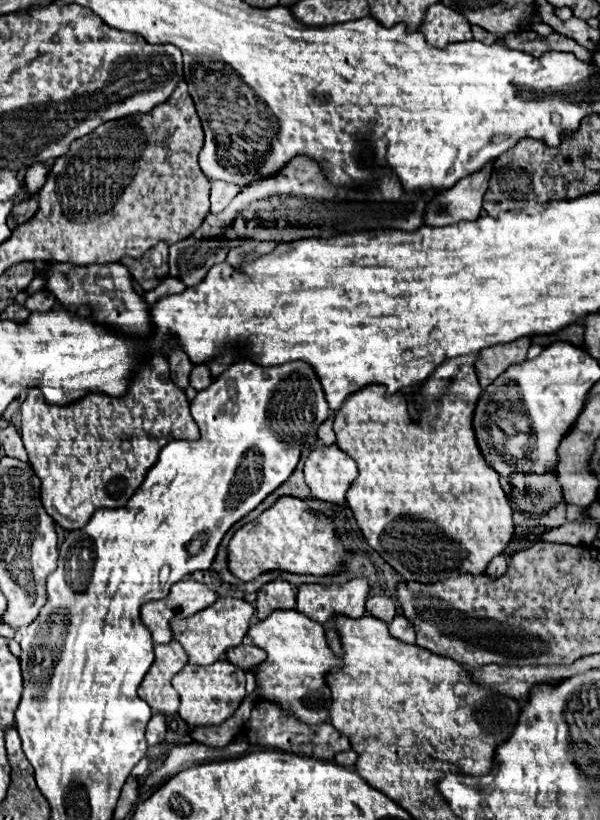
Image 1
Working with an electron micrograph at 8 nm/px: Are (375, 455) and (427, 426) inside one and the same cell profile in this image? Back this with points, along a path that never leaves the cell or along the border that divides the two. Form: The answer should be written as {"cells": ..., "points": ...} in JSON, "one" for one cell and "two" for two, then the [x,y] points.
{"cells":"one","points":[[378,456]]}

